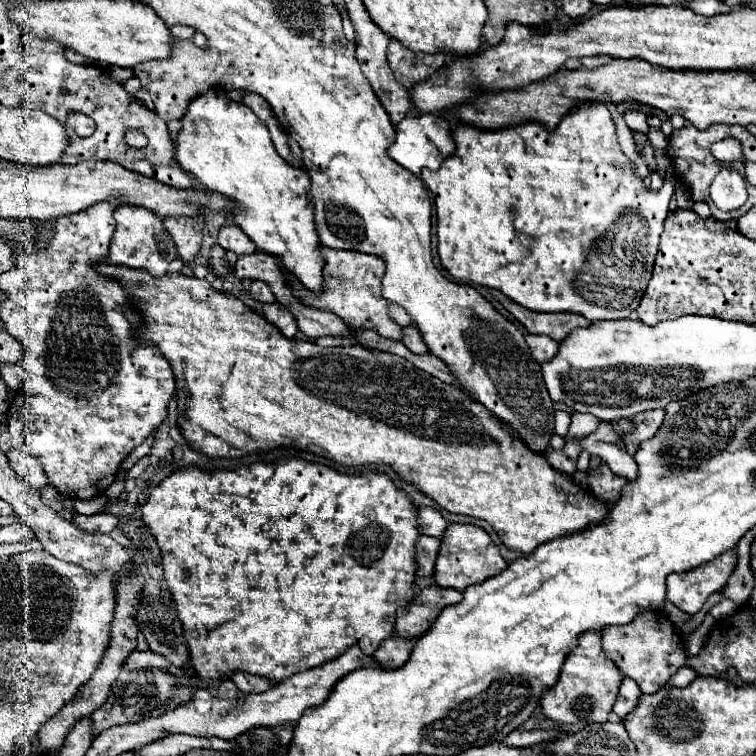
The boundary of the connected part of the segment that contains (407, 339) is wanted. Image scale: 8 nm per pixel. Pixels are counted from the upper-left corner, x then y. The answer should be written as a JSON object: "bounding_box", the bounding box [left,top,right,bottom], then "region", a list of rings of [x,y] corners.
{"bounding_box":[402,325,428,355],"region":[[[408,325],[408,327],[404,327],[404,329],[402,329],[402,343],[404,343],[412,353],[418,353],[418,355],[428,353],[426,345],[422,343],[422,337],[420,337],[418,329],[416,329],[416,327],[412,327],[412,325]]]}

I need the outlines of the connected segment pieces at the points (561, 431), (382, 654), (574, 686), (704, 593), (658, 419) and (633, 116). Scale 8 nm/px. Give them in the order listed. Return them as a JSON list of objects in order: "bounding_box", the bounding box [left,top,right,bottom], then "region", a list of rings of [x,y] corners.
[{"bounding_box":[556,411,570,437],"region":[[[556,411],[556,433],[560,437],[568,433],[568,425],[570,425],[570,415],[566,411]]]},{"bounding_box":[374,637,412,669],"region":[[[390,637],[386,639],[386,643],[382,643],[382,647],[378,647],[378,651],[374,653],[374,659],[380,663],[382,669],[398,669],[408,661],[410,649],[412,649],[410,641]]]},{"bounding_box":[540,631,624,725],"region":[[[586,631],[580,637],[578,647],[568,655],[558,683],[542,695],[540,707],[548,719],[560,725],[568,725],[576,721],[606,723],[622,679],[624,675],[620,673],[620,669],[602,651],[600,631]]]},{"bounding_box":[666,551,736,615],"region":[[[728,551],[694,571],[670,575],[666,581],[666,599],[680,611],[696,615],[706,599],[726,585],[730,571],[734,571],[734,559],[736,553]]]},{"bounding_box":[624,409,664,451],"region":[[[652,409],[652,411],[638,413],[632,419],[634,425],[636,425],[636,431],[624,439],[628,443],[628,447],[632,451],[636,451],[636,447],[642,443],[642,439],[648,439],[650,435],[656,435],[658,427],[662,425],[662,419],[664,419],[664,409]]]},{"bounding_box":[624,111,648,133],"region":[[[630,111],[630,113],[626,113],[624,115],[624,121],[626,121],[626,125],[632,129],[632,131],[640,131],[640,133],[648,133],[648,123],[646,123],[646,115],[644,113],[640,113],[640,111]]]}]

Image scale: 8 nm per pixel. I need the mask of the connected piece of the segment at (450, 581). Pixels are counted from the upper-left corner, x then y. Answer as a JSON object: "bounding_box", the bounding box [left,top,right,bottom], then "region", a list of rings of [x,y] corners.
{"bounding_box":[434,523,508,591],"region":[[[450,523],[446,527],[444,535],[440,537],[440,551],[438,551],[438,559],[436,559],[436,567],[434,567],[434,581],[440,587],[464,591],[468,585],[482,583],[482,581],[498,575],[506,567],[508,567],[508,563],[502,559],[500,549],[496,547],[492,537],[484,529],[480,529],[476,525]]]}

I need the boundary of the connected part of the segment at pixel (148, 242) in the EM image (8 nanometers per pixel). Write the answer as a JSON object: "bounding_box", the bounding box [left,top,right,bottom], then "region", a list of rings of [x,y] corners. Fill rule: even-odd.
{"bounding_box":[108,205,178,275],"region":[[[130,205],[116,207],[114,219],[116,219],[116,231],[112,235],[110,255],[108,255],[112,263],[126,263],[130,267],[148,269],[152,275],[164,275],[168,269],[168,263],[176,259],[178,251],[170,233],[162,225],[162,219],[158,219],[152,211],[146,211],[146,207],[130,207]]]}

